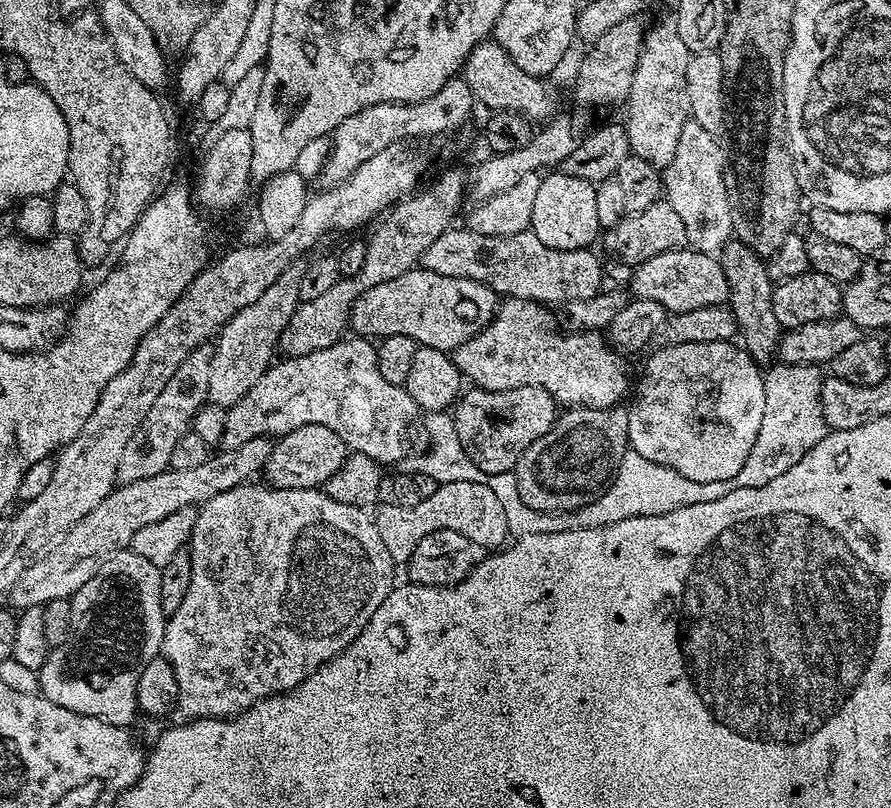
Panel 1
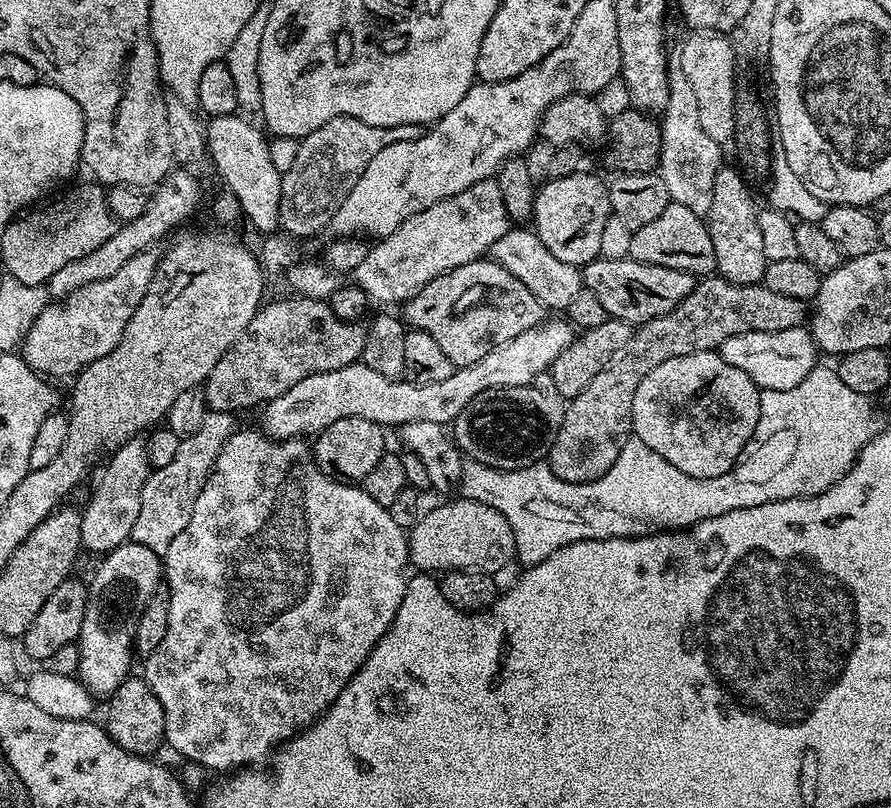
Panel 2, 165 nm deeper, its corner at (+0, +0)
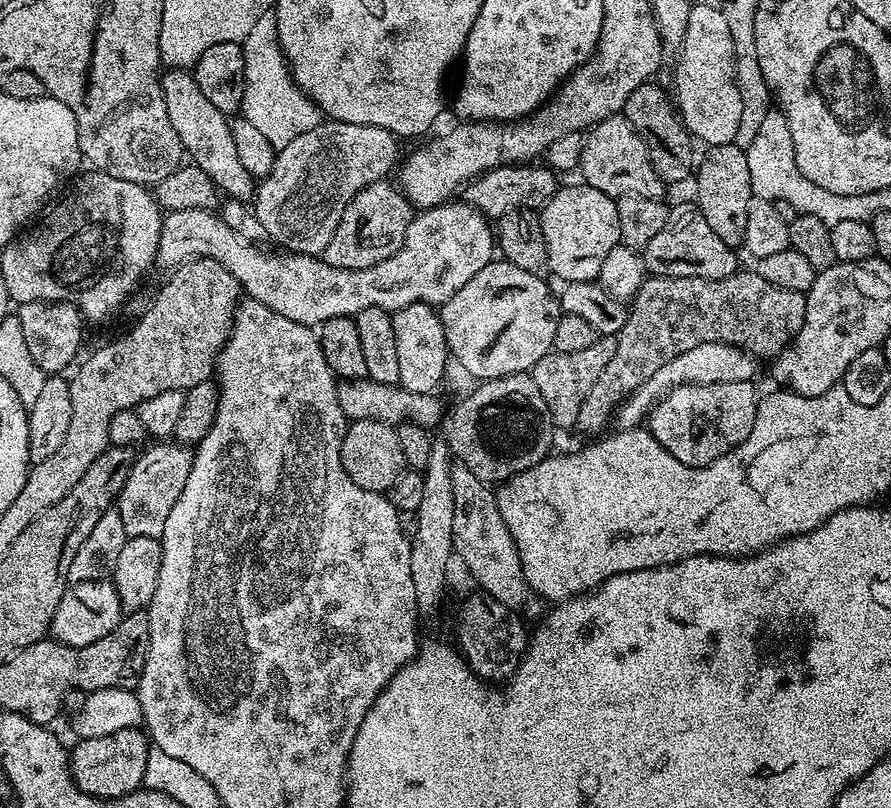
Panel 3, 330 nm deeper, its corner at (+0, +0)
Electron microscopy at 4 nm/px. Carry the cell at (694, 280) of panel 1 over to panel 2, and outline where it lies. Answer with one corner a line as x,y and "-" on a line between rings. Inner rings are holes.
597,258
583,265
582,284
602,302
609,318
639,326
674,310
686,294
694,290
697,277
686,270
672,270
670,266
650,266
646,262
627,260
605,260

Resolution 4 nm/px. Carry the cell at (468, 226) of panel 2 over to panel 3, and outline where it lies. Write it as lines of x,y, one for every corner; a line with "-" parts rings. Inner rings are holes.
445,202
437,208
425,208
413,215
410,226
406,230
406,238
402,238
402,246
390,258
378,262
378,266
370,266
366,270
342,270
330,266
320,256
304,256
300,252
281,251
281,256
264,253
260,246
238,237
226,226
215,211
207,208
198,210
178,210
169,212
160,222
160,241
156,250
156,260
164,263
168,270
175,270
189,262
215,262
221,264
240,283
241,289
251,299
262,302
270,310
282,314
299,324
318,326
326,322
326,318
350,316
355,318
359,312
370,306
385,308
390,313
402,306
411,304
431,304
443,306
447,300
482,266
486,266
494,258
494,228
489,217
483,216
479,209
467,202

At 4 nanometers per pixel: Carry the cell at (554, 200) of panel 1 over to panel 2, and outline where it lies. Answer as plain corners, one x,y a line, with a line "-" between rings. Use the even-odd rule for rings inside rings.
595,171
566,174
566,178
548,178
539,185
532,211
531,223
538,238
562,262
570,262
577,266
589,264
600,256
602,246
602,229
605,228
608,217
612,215
612,203
608,197
608,184
596,177

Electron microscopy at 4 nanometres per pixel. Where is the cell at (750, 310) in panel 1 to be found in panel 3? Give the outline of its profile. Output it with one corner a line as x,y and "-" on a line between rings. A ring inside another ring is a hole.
731,143
711,145
705,152
708,153
701,160
699,157
698,167
694,172
694,181
696,180
694,203
697,208
702,210
702,218
706,218
706,223
714,229
714,234
718,234
718,238
722,238
722,242
726,242
730,247
739,249
744,243
746,214
750,210
750,202
753,197
752,187
750,186
750,165
746,162
747,151

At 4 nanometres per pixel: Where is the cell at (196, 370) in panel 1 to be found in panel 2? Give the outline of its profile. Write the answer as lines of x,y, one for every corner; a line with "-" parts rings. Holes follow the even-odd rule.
133,438
120,445
107,457
108,465
100,472
88,505
83,505
80,517
80,542
85,549
107,554
120,544
129,543
138,506
142,504
142,486
150,471
148,445
143,439

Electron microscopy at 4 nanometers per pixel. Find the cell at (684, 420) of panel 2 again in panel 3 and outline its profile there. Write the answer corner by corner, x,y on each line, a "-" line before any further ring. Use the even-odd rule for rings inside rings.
750,380
742,382
714,382
713,384
683,384
672,388
660,397
659,402
646,417
646,427
654,439
678,462
691,468
705,468
712,464
719,456
724,456
740,443
748,439
749,434
756,427
757,385

